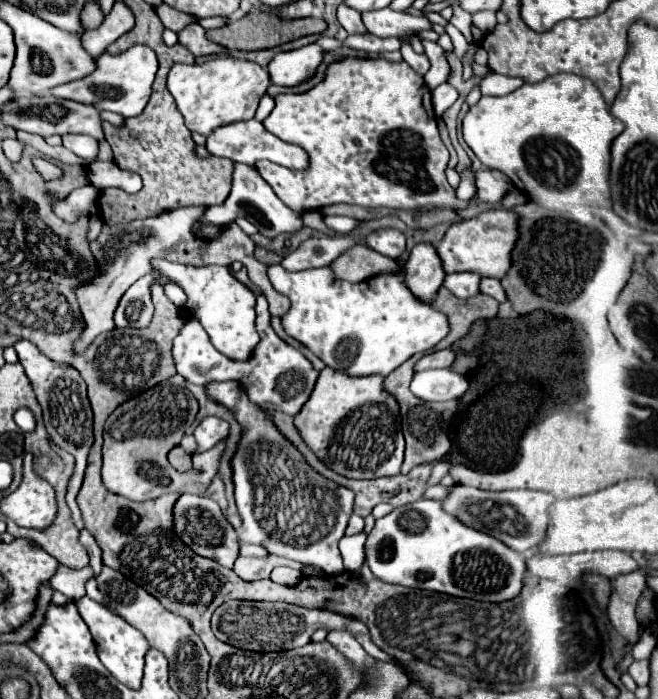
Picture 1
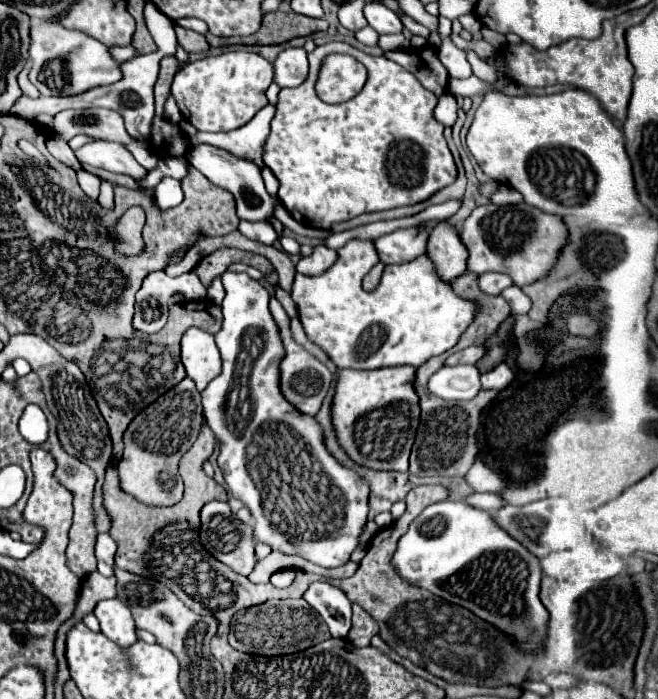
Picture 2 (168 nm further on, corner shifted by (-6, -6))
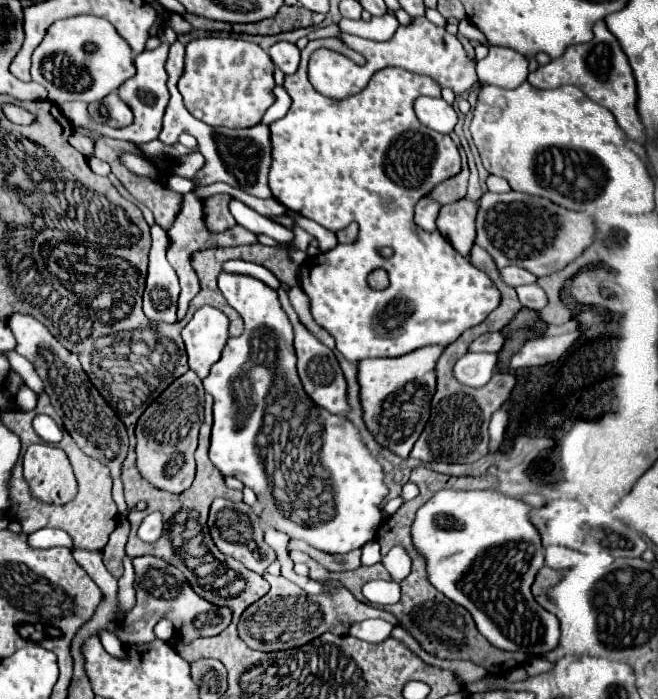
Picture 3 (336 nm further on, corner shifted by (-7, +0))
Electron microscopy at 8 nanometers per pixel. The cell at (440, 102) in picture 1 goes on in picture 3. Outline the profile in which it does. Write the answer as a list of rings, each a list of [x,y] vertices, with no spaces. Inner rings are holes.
[[[418,97],[418,101],[414,103],[414,111],[422,125],[440,133],[452,133],[458,121],[456,111],[442,97]]]

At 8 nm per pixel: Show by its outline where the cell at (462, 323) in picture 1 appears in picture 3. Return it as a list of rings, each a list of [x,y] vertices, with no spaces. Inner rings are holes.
[[[474,243],[472,251],[470,251],[470,261],[488,273],[488,277],[496,283],[496,287],[500,289],[502,293],[502,303],[498,309],[494,309],[488,319],[468,331],[464,331],[458,341],[450,343],[446,347],[446,351],[442,353],[442,357],[438,359],[436,363],[436,375],[438,375],[438,389],[436,389],[436,395],[432,399],[432,413],[436,415],[430,415],[430,421],[426,423],[420,439],[416,441],[416,445],[412,447],[410,451],[410,457],[416,457],[416,459],[424,459],[424,461],[444,461],[444,463],[474,463],[478,459],[482,459],[486,453],[488,453],[488,447],[490,447],[490,435],[488,435],[488,423],[490,423],[490,417],[494,411],[500,409],[500,405],[510,399],[510,393],[516,385],[516,377],[514,375],[508,375],[508,373],[498,373],[492,377],[490,383],[486,383],[484,387],[480,389],[472,389],[468,385],[460,385],[460,381],[456,381],[456,377],[452,377],[452,365],[462,357],[466,355],[468,351],[468,345],[482,333],[490,333],[490,331],[502,331],[510,321],[512,317],[522,309],[518,297],[516,297],[516,291],[514,287],[506,285],[500,277],[500,271],[496,267],[496,263],[492,261],[490,253],[486,249],[480,249],[480,245]]]

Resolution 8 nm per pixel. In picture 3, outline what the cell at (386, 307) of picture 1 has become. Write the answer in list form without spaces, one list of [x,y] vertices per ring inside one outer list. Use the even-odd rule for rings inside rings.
[[[336,37],[310,41],[302,49],[298,71],[288,75],[284,81],[284,87],[292,97],[292,107],[282,119],[270,125],[272,195],[286,209],[300,213],[302,217],[312,219],[333,232],[354,221],[360,227],[360,235],[354,243],[338,245],[336,249],[318,253],[300,269],[300,285],[310,297],[314,321],[336,339],[336,349],[348,361],[362,361],[368,357],[400,357],[426,345],[450,345],[466,329],[480,325],[500,305],[502,297],[492,279],[484,271],[474,269],[470,259],[460,255],[440,231],[424,231],[412,221],[414,205],[438,183],[458,175],[460,171],[460,155],[454,141],[448,135],[424,127],[412,109],[416,97],[440,95],[440,85],[426,75],[410,73],[400,67],[384,67],[372,75],[372,81],[368,81],[358,95],[330,99],[318,93],[306,77],[308,59],[320,47],[337,51],[356,64],[363,65],[364,57],[348,49]],[[380,247],[392,247],[394,257],[380,257]],[[374,269],[384,269],[388,273],[388,289],[374,291],[368,285],[368,273]]]

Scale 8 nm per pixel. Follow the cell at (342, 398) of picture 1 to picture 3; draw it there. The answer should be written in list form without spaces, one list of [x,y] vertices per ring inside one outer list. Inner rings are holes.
[[[428,345],[424,349],[416,349],[408,355],[394,359],[364,359],[358,369],[360,397],[364,405],[364,421],[376,441],[402,459],[408,457],[416,439],[420,437],[428,417],[430,417],[430,401],[436,393],[436,361],[446,345]],[[386,401],[386,403],[384,403]],[[384,405],[386,405],[386,421],[384,421]]]

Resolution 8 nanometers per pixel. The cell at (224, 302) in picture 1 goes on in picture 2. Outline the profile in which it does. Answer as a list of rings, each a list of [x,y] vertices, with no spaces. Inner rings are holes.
[[[225,271],[223,275],[223,287],[225,287],[225,299],[221,303],[221,313],[223,313],[223,327],[221,331],[215,335],[215,343],[221,351],[221,359],[223,359],[223,371],[219,377],[215,377],[209,387],[203,391],[203,411],[205,411],[205,417],[207,417],[207,423],[209,427],[213,429],[213,433],[219,437],[221,441],[221,453],[219,453],[219,467],[223,471],[223,477],[227,477],[227,487],[229,487],[229,493],[239,499],[245,507],[249,507],[253,519],[255,519],[255,527],[253,527],[253,535],[255,535],[255,543],[265,543],[269,545],[273,551],[281,551],[281,553],[287,553],[287,555],[299,555],[315,565],[321,565],[321,567],[339,567],[339,565],[345,565],[349,561],[349,555],[351,551],[357,547],[359,543],[359,535],[361,535],[361,529],[367,521],[367,511],[369,511],[369,485],[351,469],[345,469],[341,467],[325,449],[323,445],[323,437],[321,437],[321,427],[315,423],[313,417],[309,415],[303,415],[299,413],[293,405],[289,405],[285,401],[285,397],[281,395],[279,391],[279,361],[283,359],[285,355],[285,349],[283,349],[283,343],[281,343],[281,337],[279,337],[279,331],[275,327],[275,321],[269,313],[269,293],[265,287],[261,287],[261,283],[257,283],[255,279],[251,279],[249,275],[243,275],[243,273],[231,273],[231,271]]]

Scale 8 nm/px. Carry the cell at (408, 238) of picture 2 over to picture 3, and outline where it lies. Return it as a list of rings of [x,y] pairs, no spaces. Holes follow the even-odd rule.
[[[422,197],[416,205],[416,225],[420,225],[422,229],[426,231],[436,231],[436,217],[438,217],[438,211],[440,211],[440,203],[434,201],[432,197]]]

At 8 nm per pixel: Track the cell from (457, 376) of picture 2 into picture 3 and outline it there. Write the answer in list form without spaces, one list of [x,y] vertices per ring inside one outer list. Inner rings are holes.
[[[466,353],[454,365],[454,375],[460,383],[470,387],[482,387],[496,373],[496,353]]]

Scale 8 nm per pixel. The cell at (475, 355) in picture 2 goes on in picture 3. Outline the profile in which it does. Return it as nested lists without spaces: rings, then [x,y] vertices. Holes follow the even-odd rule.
[[[484,333],[480,335],[472,345],[470,351],[488,351],[488,353],[498,353],[504,345],[504,335],[502,333]]]

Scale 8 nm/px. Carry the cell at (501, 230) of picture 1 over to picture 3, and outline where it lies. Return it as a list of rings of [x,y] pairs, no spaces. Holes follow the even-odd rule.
[[[516,191],[500,195],[486,193],[478,205],[476,243],[494,257],[500,269],[516,265],[528,269],[536,277],[550,275],[580,257],[582,251],[592,245],[596,235],[594,219],[588,213],[564,209],[544,197],[532,197]]]

